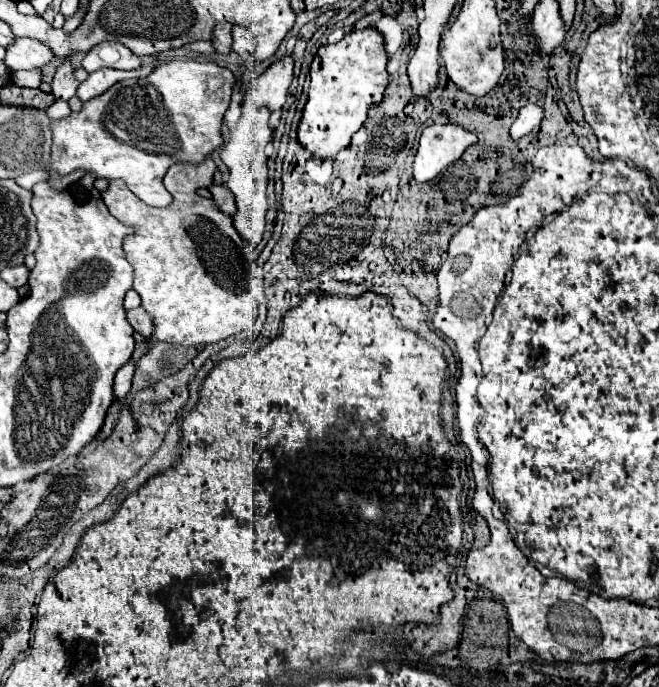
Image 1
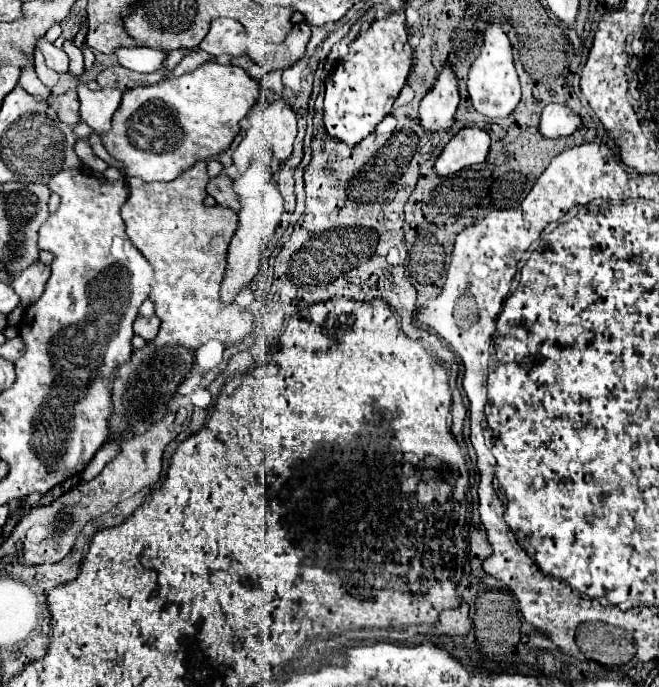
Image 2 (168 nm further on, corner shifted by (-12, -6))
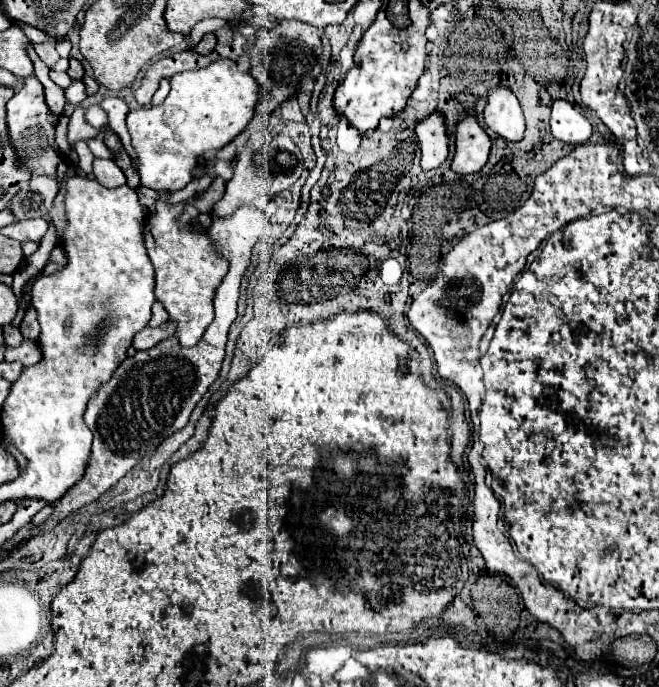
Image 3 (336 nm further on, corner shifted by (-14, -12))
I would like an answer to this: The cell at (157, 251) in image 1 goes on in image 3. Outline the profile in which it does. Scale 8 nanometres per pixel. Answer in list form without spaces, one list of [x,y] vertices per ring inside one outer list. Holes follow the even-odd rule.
[[[161,193],[155,201],[155,211],[145,217],[143,239],[147,255],[155,267],[155,297],[169,313],[169,319],[177,325],[177,339],[185,347],[193,347],[203,337],[203,331],[213,321],[213,299],[219,283],[229,271],[227,259],[219,255],[217,243],[207,229],[193,223],[181,227],[179,217],[185,211],[187,201],[169,203],[169,193]]]

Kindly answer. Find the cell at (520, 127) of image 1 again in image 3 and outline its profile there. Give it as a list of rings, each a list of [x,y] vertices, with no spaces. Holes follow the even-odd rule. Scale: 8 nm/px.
[[[557,99],[551,111],[551,133],[563,143],[581,145],[591,137],[591,123],[565,99]]]

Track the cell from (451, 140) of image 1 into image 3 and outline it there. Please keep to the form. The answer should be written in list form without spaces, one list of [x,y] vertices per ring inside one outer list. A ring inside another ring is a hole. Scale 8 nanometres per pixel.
[[[471,109],[471,115],[457,123],[457,141],[451,169],[459,175],[477,173],[485,167],[489,151],[491,151],[491,139],[485,133],[485,129],[481,129]]]

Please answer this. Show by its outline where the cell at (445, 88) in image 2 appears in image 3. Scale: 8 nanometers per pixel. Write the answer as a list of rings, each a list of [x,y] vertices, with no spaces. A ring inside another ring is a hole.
[[[433,111],[423,121],[415,125],[415,135],[421,143],[421,167],[423,169],[437,169],[449,155],[449,133],[445,115]]]

